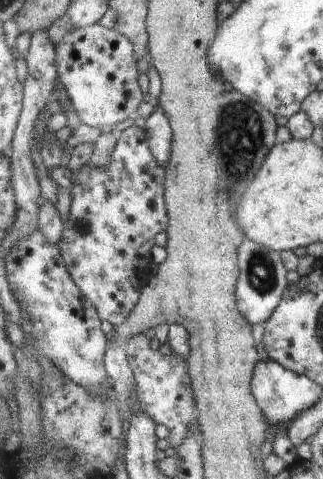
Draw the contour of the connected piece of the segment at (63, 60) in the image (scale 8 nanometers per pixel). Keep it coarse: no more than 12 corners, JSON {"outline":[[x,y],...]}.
{"outline":[[100,21],[57,44],[84,124],[109,132],[146,100],[132,40]]}

